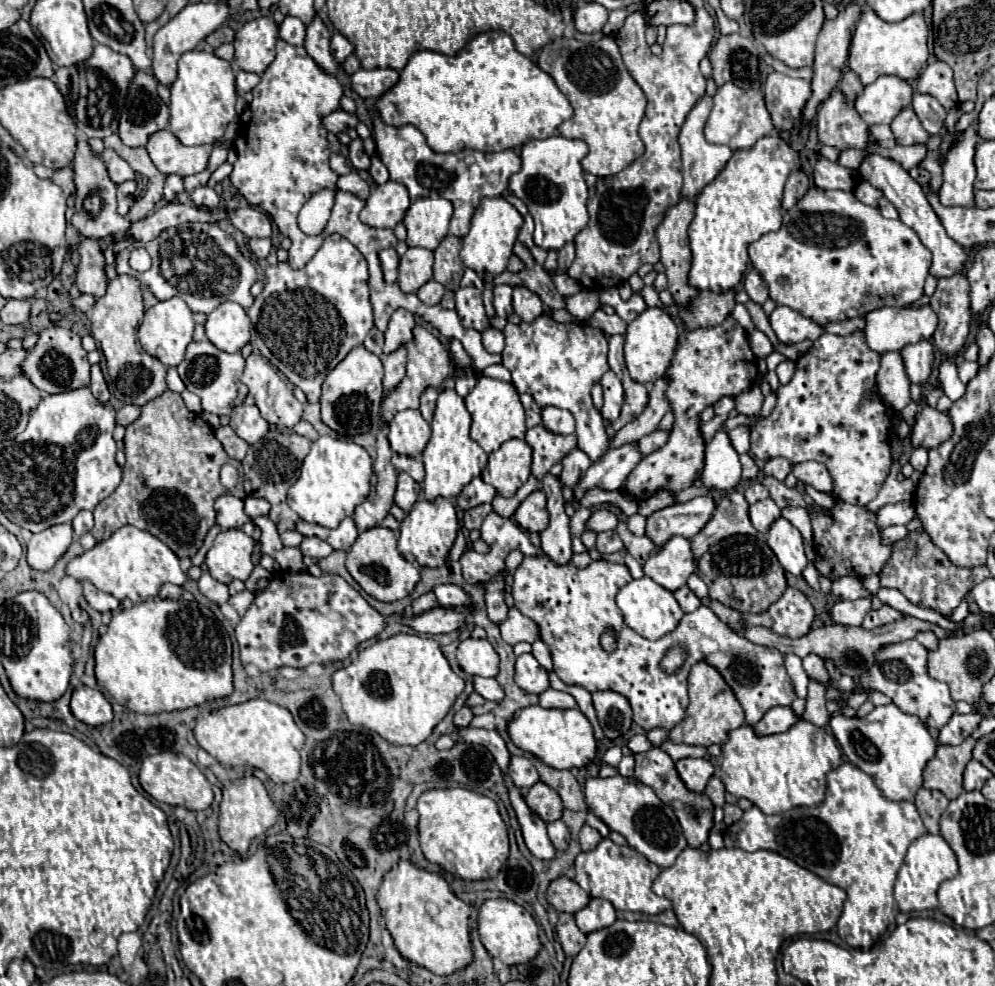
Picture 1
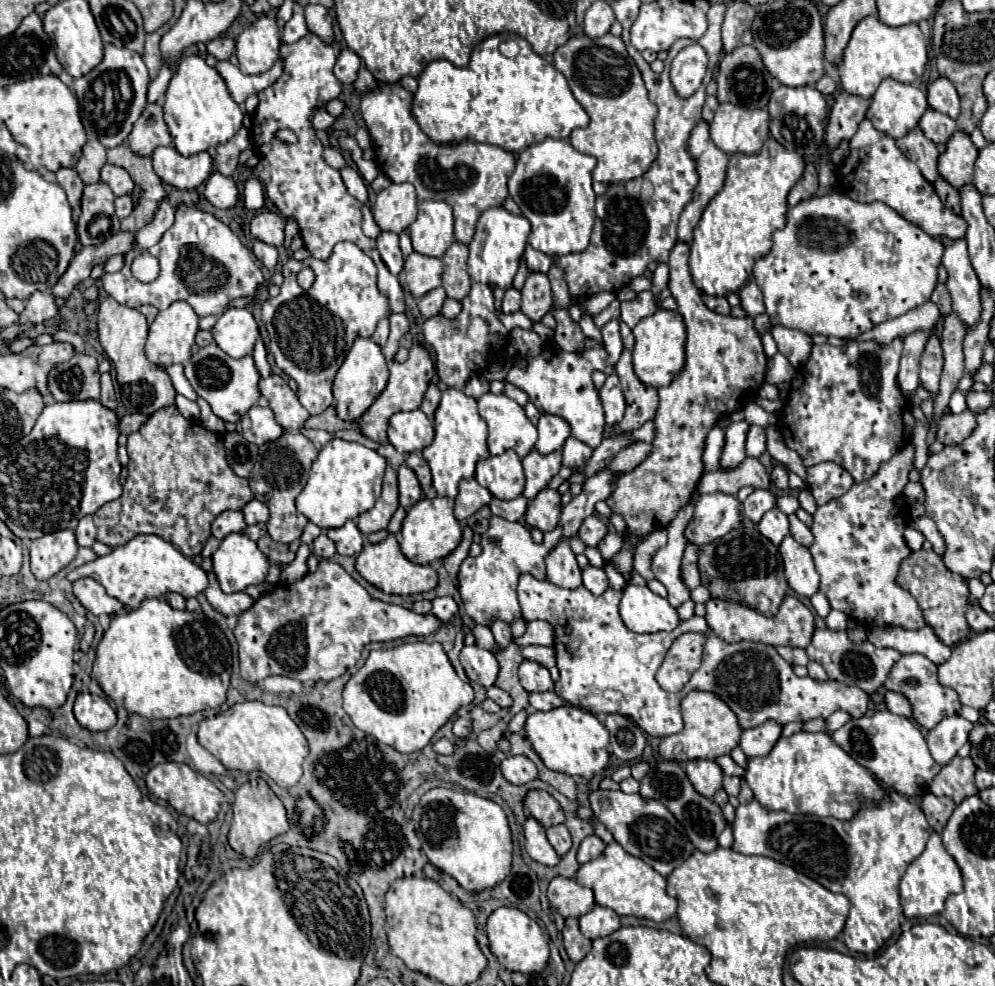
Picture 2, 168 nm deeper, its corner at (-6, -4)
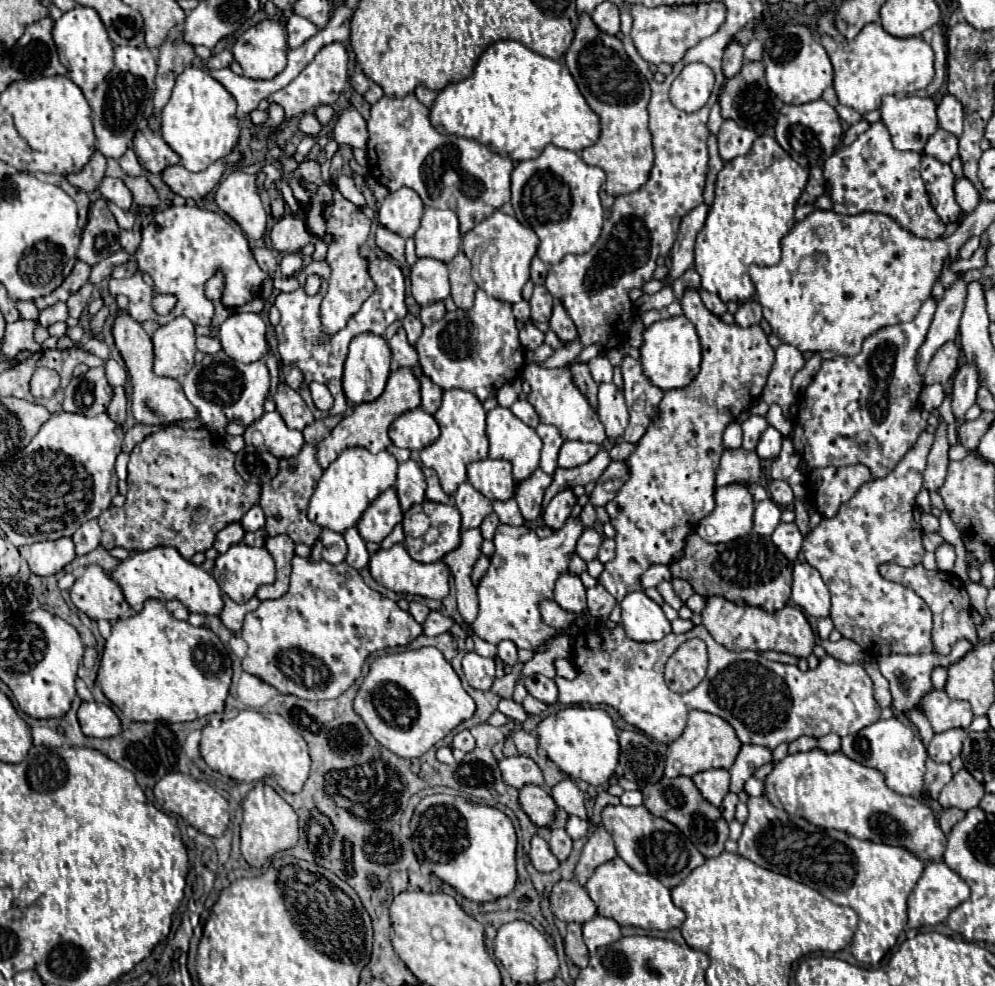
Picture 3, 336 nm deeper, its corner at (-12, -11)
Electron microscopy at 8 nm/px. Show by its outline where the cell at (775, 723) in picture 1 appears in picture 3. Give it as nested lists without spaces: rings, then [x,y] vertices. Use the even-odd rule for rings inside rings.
[[[742,745],[740,753],[730,769],[730,775],[732,775],[730,791],[732,793],[744,791],[744,783],[754,775],[754,771],[770,761],[772,761],[770,749],[762,749],[760,745]]]

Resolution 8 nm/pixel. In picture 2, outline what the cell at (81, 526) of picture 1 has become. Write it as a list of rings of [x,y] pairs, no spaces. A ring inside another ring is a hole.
[[[84,516],[76,528],[78,546],[92,546],[96,542],[96,526],[92,516]]]

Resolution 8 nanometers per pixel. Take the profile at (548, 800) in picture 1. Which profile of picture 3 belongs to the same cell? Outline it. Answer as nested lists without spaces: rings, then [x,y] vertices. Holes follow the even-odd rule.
[[[538,785],[522,787],[518,801],[534,825],[546,827],[554,821],[554,813],[558,807],[556,807],[552,795],[544,787],[538,787]]]

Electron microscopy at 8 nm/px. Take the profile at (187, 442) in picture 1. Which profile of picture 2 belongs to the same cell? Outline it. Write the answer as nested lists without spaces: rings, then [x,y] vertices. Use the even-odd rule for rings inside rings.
[[[168,406],[152,414],[138,432],[128,436],[126,448],[130,462],[128,462],[128,478],[124,482],[124,492],[118,500],[104,504],[94,514],[94,522],[98,528],[96,540],[110,548],[128,542],[136,534],[156,534],[168,540],[170,544],[174,544],[184,556],[192,558],[202,552],[206,540],[210,538],[210,524],[220,512],[240,510],[244,508],[244,504],[254,500],[248,480],[236,476],[228,466],[222,438],[206,430],[198,420],[184,418],[176,406]]]

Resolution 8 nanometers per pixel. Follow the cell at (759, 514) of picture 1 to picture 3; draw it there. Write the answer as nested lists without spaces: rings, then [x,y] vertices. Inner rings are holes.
[[[780,523],[776,527],[776,531],[772,533],[772,541],[774,545],[786,555],[786,559],[794,561],[796,555],[800,553],[800,547],[802,547],[802,533],[798,531],[796,523]]]

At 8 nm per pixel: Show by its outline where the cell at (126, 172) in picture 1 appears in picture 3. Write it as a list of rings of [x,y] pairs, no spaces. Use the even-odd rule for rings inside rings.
[[[104,177],[100,183],[100,193],[104,199],[116,203],[120,209],[130,209],[132,207],[132,193],[126,189],[122,179],[114,177]]]

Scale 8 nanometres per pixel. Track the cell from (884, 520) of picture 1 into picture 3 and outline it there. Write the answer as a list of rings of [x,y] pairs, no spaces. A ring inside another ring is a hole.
[[[944,543],[944,545],[940,545],[940,547],[936,549],[936,565],[938,565],[940,571],[950,573],[952,567],[954,567],[954,561],[956,561],[956,553],[954,553],[952,545]]]

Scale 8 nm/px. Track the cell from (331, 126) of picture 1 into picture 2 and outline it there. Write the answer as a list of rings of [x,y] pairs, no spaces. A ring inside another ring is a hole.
[[[318,110],[312,118],[312,124],[316,130],[330,130],[334,126],[334,122],[336,122],[336,118],[332,114],[328,114],[326,110]]]

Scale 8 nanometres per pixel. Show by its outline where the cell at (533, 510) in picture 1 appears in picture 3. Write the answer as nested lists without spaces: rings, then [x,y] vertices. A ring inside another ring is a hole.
[[[564,489],[564,491],[558,493],[558,495],[550,501],[550,505],[546,507],[546,511],[544,511],[544,523],[546,523],[550,529],[554,529],[554,531],[562,529],[562,525],[564,525],[566,519],[570,517],[574,505],[576,505],[576,495],[572,493],[572,489]]]

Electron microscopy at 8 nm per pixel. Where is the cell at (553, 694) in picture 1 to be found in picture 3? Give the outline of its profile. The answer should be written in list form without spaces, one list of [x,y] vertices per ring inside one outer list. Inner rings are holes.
[[[526,695],[526,699],[522,701],[522,707],[526,709],[526,713],[528,713],[528,715],[540,715],[540,713],[544,713],[544,711],[546,711],[546,705],[544,705],[542,701],[534,699],[532,695]]]

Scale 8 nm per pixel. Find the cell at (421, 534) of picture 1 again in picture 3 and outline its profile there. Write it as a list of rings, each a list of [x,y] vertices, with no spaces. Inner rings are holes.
[[[424,499],[418,505],[412,505],[402,519],[404,529],[404,547],[414,561],[420,563],[434,563],[440,561],[446,553],[454,551],[460,545],[460,513],[454,505],[434,503]]]

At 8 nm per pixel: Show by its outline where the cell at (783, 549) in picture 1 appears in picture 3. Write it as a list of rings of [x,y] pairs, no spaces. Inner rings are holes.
[[[806,563],[794,565],[792,601],[816,619],[830,615],[830,593],[818,577],[818,571]]]

